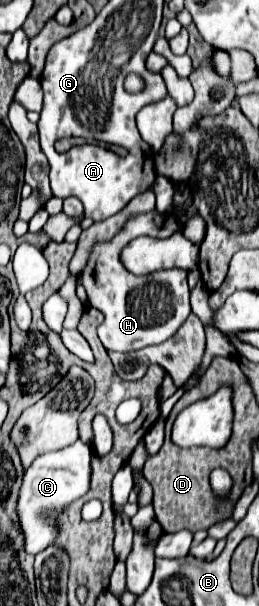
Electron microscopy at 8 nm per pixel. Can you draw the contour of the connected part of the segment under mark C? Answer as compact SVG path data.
M77 440L75 444L47 452L43 456L37 456L29 468L25 468L23 484L17 498L17 516L19 516L19 528L25 538L25 552L37 554L43 548L47 548L53 538L57 536L57 528L53 522L45 520L41 512L53 510L59 512L65 506L69 506L73 500L81 498L89 490L89 478L91 478L91 448Z

